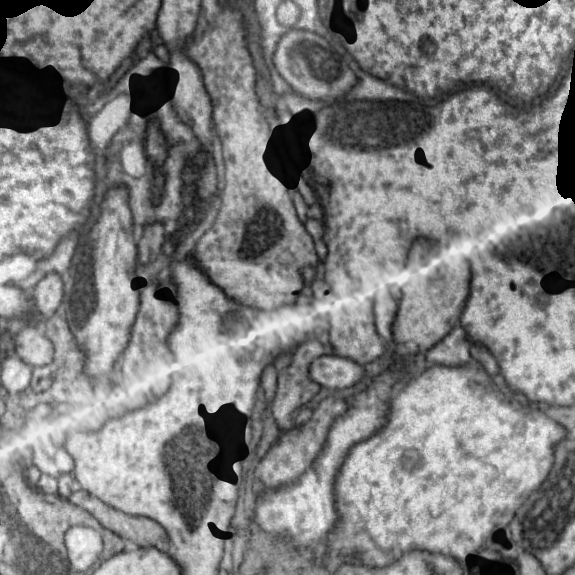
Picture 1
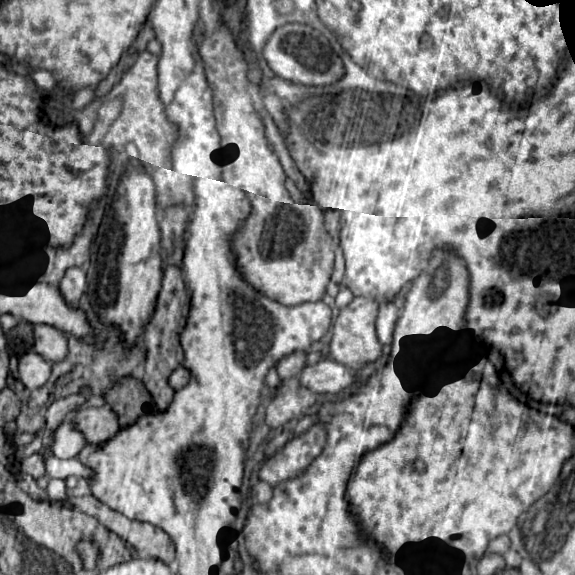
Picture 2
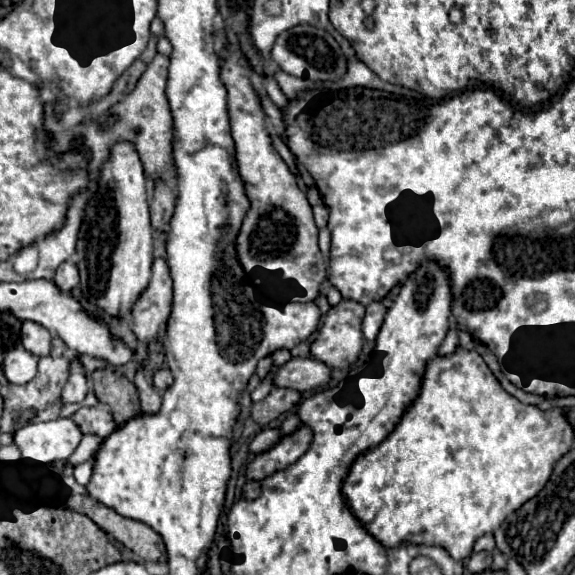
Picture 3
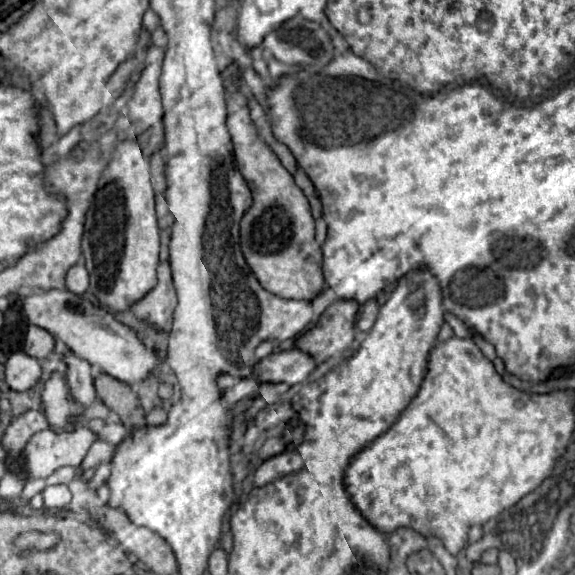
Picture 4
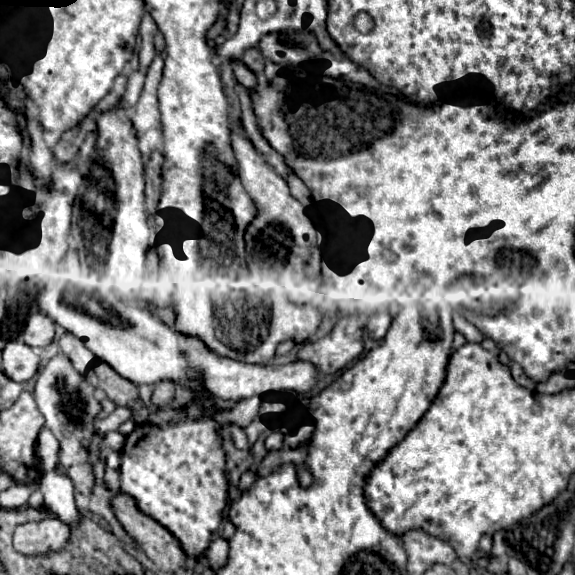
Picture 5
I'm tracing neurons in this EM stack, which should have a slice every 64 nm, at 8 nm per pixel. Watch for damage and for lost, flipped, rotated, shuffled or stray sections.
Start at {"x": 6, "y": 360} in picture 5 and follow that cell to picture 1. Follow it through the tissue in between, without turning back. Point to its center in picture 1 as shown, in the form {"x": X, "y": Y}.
{"x": 16, "y": 376}

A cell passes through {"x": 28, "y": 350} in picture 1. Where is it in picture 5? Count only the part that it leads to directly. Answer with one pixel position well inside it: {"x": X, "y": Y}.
{"x": 41, "y": 331}

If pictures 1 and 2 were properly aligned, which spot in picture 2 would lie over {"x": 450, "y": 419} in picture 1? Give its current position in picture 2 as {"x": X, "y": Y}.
{"x": 454, "y": 425}

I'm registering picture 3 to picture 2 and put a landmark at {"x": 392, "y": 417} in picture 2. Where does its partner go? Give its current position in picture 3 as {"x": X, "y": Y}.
{"x": 380, "y": 415}

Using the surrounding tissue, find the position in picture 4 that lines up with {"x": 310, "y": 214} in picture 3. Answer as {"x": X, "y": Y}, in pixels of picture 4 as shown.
{"x": 305, "y": 206}

